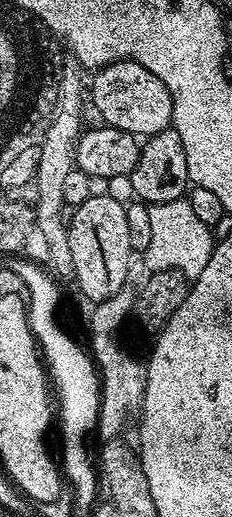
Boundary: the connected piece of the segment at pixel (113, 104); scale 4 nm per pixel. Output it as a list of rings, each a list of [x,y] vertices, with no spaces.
[[[123,59],[100,68],[89,83],[89,101],[106,126],[136,137],[156,135],[172,126],[172,95],[159,77],[134,60]]]

